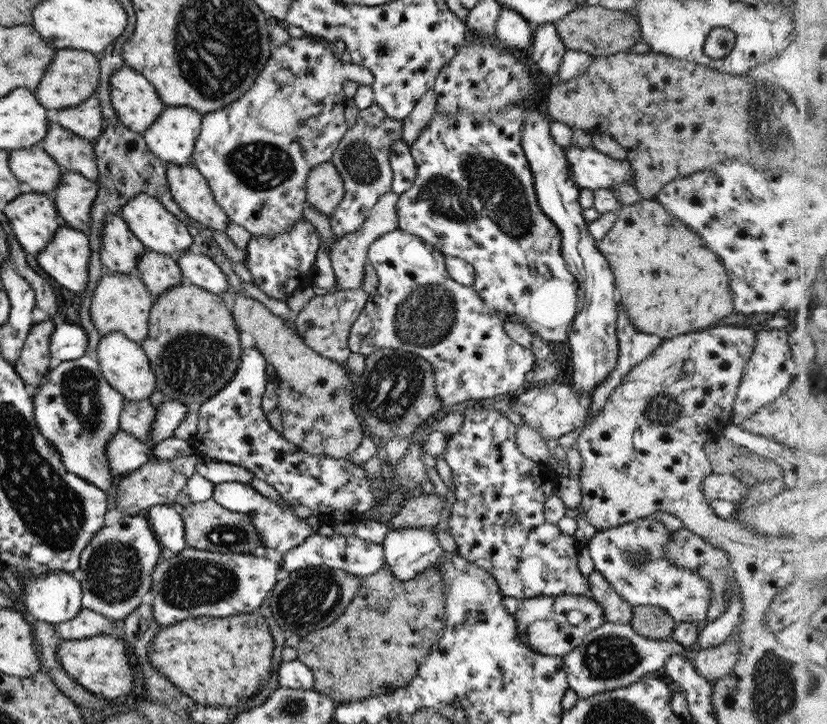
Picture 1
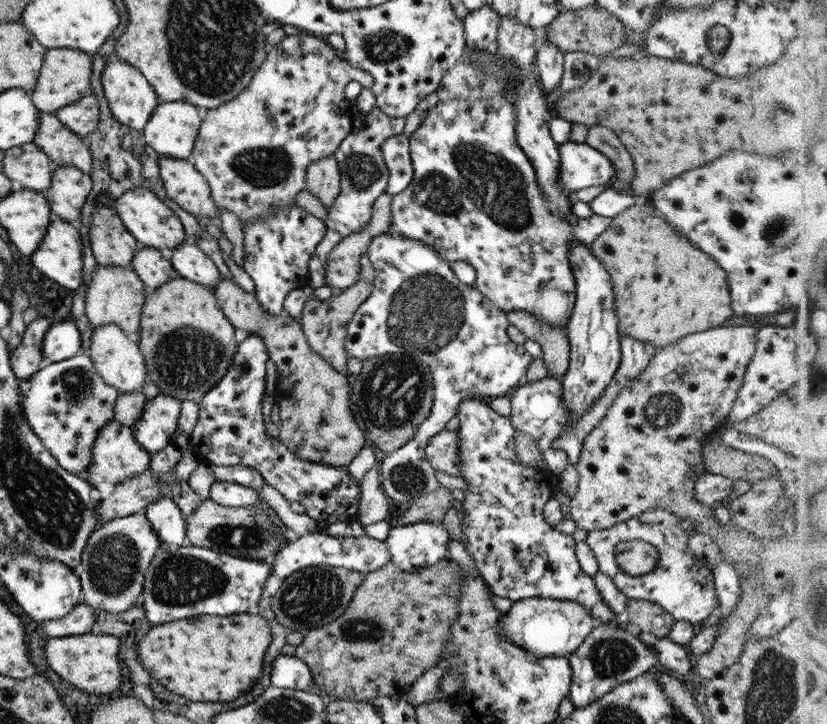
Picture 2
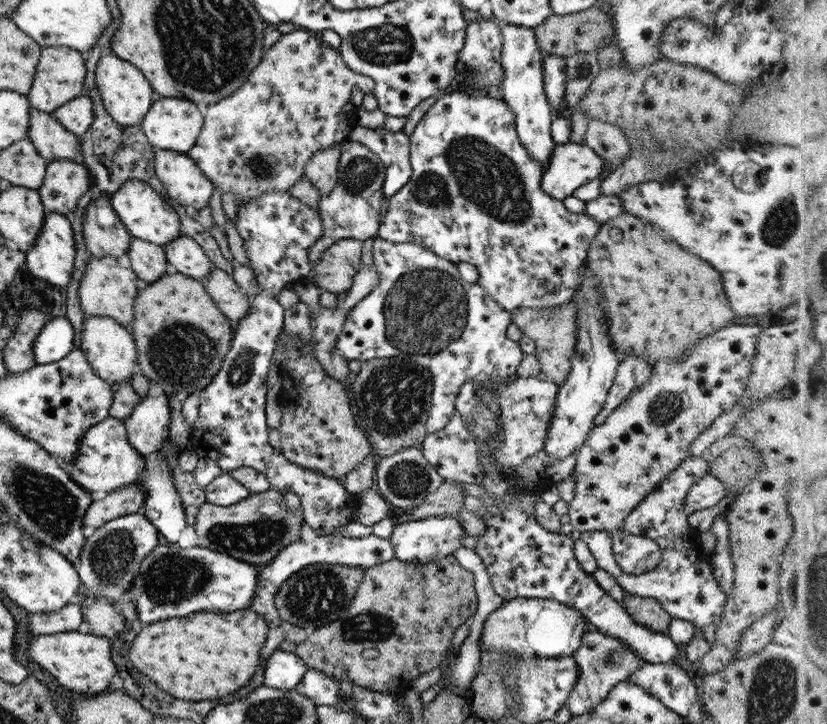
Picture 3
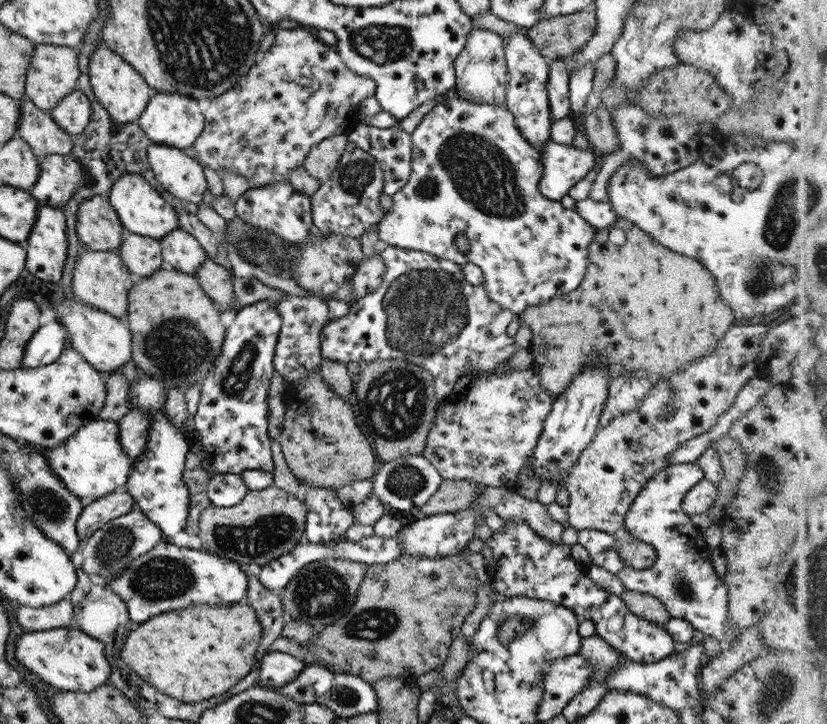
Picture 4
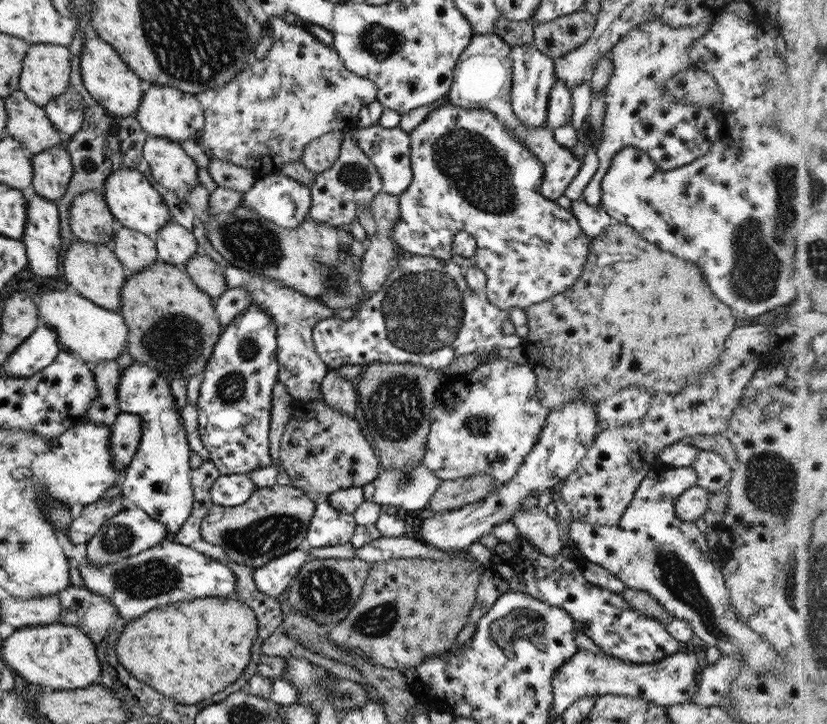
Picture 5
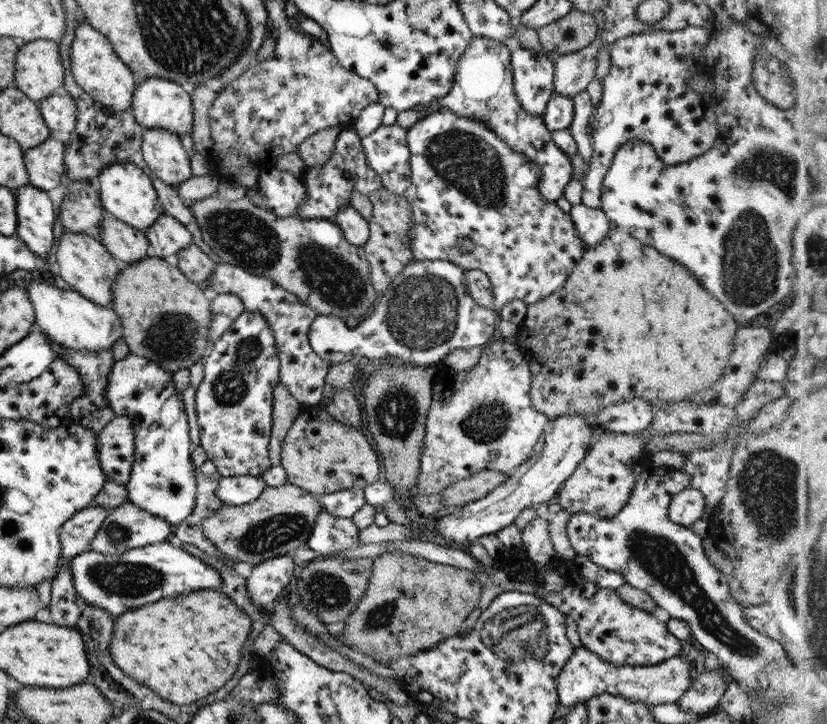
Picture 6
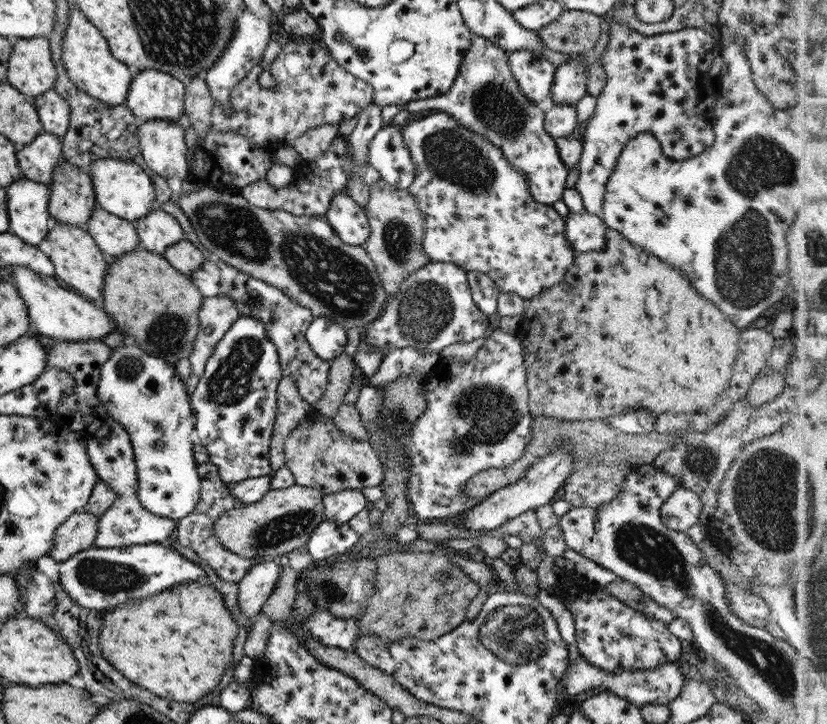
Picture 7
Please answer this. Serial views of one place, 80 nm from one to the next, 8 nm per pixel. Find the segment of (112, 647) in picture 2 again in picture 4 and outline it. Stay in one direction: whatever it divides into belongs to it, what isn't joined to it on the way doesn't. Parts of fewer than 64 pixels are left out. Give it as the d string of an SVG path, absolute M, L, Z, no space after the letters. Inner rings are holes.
M63 627L24 631L14 642L15 660L49 687L61 691L91 692L109 676L109 664L101 650L103 644L77 628Z

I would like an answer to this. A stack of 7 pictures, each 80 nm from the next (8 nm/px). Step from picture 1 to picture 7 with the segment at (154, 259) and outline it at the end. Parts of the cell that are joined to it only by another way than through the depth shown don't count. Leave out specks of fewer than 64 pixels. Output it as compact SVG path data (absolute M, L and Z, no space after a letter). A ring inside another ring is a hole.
M99 206L91 209L83 226L105 258L123 256L141 248L134 225Z

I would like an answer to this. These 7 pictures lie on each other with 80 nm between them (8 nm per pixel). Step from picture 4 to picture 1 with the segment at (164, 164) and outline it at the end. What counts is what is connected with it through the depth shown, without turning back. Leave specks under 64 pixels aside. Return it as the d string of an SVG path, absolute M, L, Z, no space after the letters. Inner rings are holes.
M165 163L166 182L169 187L170 195L175 204L192 219L195 219L206 232L224 231L229 222L228 216L221 210L221 207L214 201L210 193L207 181L199 174L199 171L191 165L176 165Z

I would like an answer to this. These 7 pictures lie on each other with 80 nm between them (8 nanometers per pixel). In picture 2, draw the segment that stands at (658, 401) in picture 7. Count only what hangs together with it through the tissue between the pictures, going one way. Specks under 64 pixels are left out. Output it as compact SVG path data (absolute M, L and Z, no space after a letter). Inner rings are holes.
M637 202L610 219L609 226L607 226L607 228L605 228L605 230L589 245L589 251L591 251L593 257L605 267L605 270L608 272L609 278L611 279L612 293L614 296L614 313L617 317L618 334L625 334L627 336L632 336L637 340L648 342L651 346L654 346L654 348L657 349L667 344L673 344L676 340L679 340L688 334L721 327L721 324L723 324L723 322L725 322L725 320L727 320L732 314L730 296L729 292L727 292L727 284L725 284L725 272L723 272L721 268L717 268L717 264L713 262L711 257L701 252L700 249L695 249L695 246L689 244L686 238L683 238L678 232L676 232L676 230L673 230L664 221L664 218L659 212L649 208L644 203ZM507 311L508 324L519 329L527 339L540 346L540 356L549 377L561 378L568 367L569 345L565 328L542 323L525 311Z

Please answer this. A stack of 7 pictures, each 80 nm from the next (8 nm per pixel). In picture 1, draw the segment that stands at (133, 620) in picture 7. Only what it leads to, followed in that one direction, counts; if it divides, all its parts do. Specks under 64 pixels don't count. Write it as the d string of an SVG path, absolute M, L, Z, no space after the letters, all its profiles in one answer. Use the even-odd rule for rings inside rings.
M241 613L235 616L228 616L223 618L215 618L210 616L191 617L183 619L170 625L166 625L162 629L159 629L149 641L147 660L149 664L161 675L164 676L175 688L178 688L185 696L188 696L191 700L194 700L197 704L222 706L222 707L234 707L240 705L243 701L247 700L253 695L263 695L264 692L270 688L267 687L266 682L270 680L269 669L271 668L271 651L273 648L273 639L270 635L270 630L267 621L260 615L256 616L252 613Z

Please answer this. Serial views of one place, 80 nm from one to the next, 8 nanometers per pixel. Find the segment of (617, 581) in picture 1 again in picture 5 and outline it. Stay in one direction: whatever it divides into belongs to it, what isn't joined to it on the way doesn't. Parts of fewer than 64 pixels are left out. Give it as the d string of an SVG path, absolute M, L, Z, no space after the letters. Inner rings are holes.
M657 466L656 468L649 468L644 472L644 478L639 482L639 486L637 486L633 498L631 498L629 504L626 504L625 512L621 514L619 522L617 522L615 526L597 526L597 524L587 524L587 522L577 522L577 520L572 520L571 524L569 524L569 538L570 542L572 542L571 546L583 556L584 561L598 564L601 568L604 568L611 574L617 576L619 580L623 581L624 588L645 592L647 595L655 599L655 601L661 605L664 612L668 613L671 617L689 623L692 633L695 634L695 636L697 636L697 638L699 638L699 640L701 640L707 647L715 646L722 656L725 656L726 654L740 654L740 658L742 658L740 660L742 662L741 669L753 670L754 668L755 671L759 671L760 668L764 668L766 672L769 672L769 670L776 672L776 670L782 668L782 659L784 658L784 655L780 652L780 647L772 646L762 636L753 632L746 625L747 622L745 619L740 619L738 612L730 604L727 588L725 587L721 572L715 569L715 566L713 566L709 559L709 546L706 543L706 538L699 532L693 523L684 522L675 517L674 502L677 500L677 496L681 496L687 488L692 488L695 485L695 482L697 482L697 472L693 471L691 466L680 468L664 468Z

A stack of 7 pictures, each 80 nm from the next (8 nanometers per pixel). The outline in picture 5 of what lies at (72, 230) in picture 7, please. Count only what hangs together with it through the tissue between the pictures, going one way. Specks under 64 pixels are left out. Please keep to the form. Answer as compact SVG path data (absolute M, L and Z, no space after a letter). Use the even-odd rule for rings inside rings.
M73 239L69 243L69 248L63 252L63 256L59 260L61 271L63 272L62 279L67 282L69 289L77 291L82 297L91 301L97 306L117 311L120 307L120 288L125 277L122 264L115 258L109 244L93 244L79 239Z

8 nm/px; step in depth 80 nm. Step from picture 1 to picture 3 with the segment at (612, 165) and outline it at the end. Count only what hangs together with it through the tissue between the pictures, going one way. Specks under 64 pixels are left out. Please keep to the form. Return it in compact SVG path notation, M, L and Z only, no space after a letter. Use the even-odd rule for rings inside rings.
M556 144L542 171L540 189L555 200L563 200L588 180L605 176L604 160L585 144Z

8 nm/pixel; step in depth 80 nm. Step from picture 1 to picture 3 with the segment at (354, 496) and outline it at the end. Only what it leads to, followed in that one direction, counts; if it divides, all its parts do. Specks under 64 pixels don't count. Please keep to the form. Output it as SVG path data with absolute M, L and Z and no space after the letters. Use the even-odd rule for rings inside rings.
M271 191L249 199L237 207L234 223L238 234L242 239L243 249L251 265L253 277L258 282L257 294L250 299L247 312L242 319L238 320L233 329L229 350L225 353L215 376L210 383L206 384L198 393L198 417L190 430L189 444L193 452L197 452L199 458L211 460L220 470L233 470L240 467L248 467L261 472L270 487L282 494L290 491L294 493L300 502L298 513L301 522L306 524L316 535L332 535L341 526L349 524L353 520L356 501L347 495L342 483L329 477L319 475L319 472L311 472L301 469L297 465L290 464L281 452L275 452L267 443L267 428L265 410L266 386L265 381L275 348L276 338L282 328L284 308L276 301L276 294L283 287L289 288L297 281L301 284L307 282L311 264L308 260L308 251L313 243L320 237L322 226L315 209L308 207L297 197L285 191Z

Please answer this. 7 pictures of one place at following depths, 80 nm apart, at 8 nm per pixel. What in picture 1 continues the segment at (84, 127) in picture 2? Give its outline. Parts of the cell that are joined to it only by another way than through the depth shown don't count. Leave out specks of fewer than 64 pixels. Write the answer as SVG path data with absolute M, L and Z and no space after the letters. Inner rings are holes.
M89 96L81 104L59 109L52 119L69 132L92 141L102 129L103 116L96 96Z

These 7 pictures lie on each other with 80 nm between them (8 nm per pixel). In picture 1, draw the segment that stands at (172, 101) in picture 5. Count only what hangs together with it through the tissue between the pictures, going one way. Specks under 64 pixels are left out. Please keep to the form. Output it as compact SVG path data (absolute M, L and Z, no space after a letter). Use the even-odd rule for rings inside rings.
M165 106L161 116L142 132L144 143L164 163L189 165L200 131L200 118L190 107Z

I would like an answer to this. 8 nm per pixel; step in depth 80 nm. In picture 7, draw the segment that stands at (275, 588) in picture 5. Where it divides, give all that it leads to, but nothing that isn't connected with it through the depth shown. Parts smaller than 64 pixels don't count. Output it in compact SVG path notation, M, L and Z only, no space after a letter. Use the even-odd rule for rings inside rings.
M268 558L254 564L247 570L247 572L237 582L237 606L239 612L246 616L246 618L252 618L260 611L260 608L267 602L275 584L277 584L278 576L280 575L280 563L282 559Z

